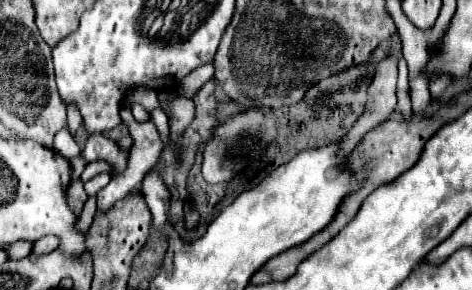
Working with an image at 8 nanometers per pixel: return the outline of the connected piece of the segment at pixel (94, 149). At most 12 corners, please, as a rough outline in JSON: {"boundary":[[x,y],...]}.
{"boundary":[[97,133],[89,137],[81,155],[87,163],[109,161],[113,173],[125,169],[129,157],[115,141]]}

